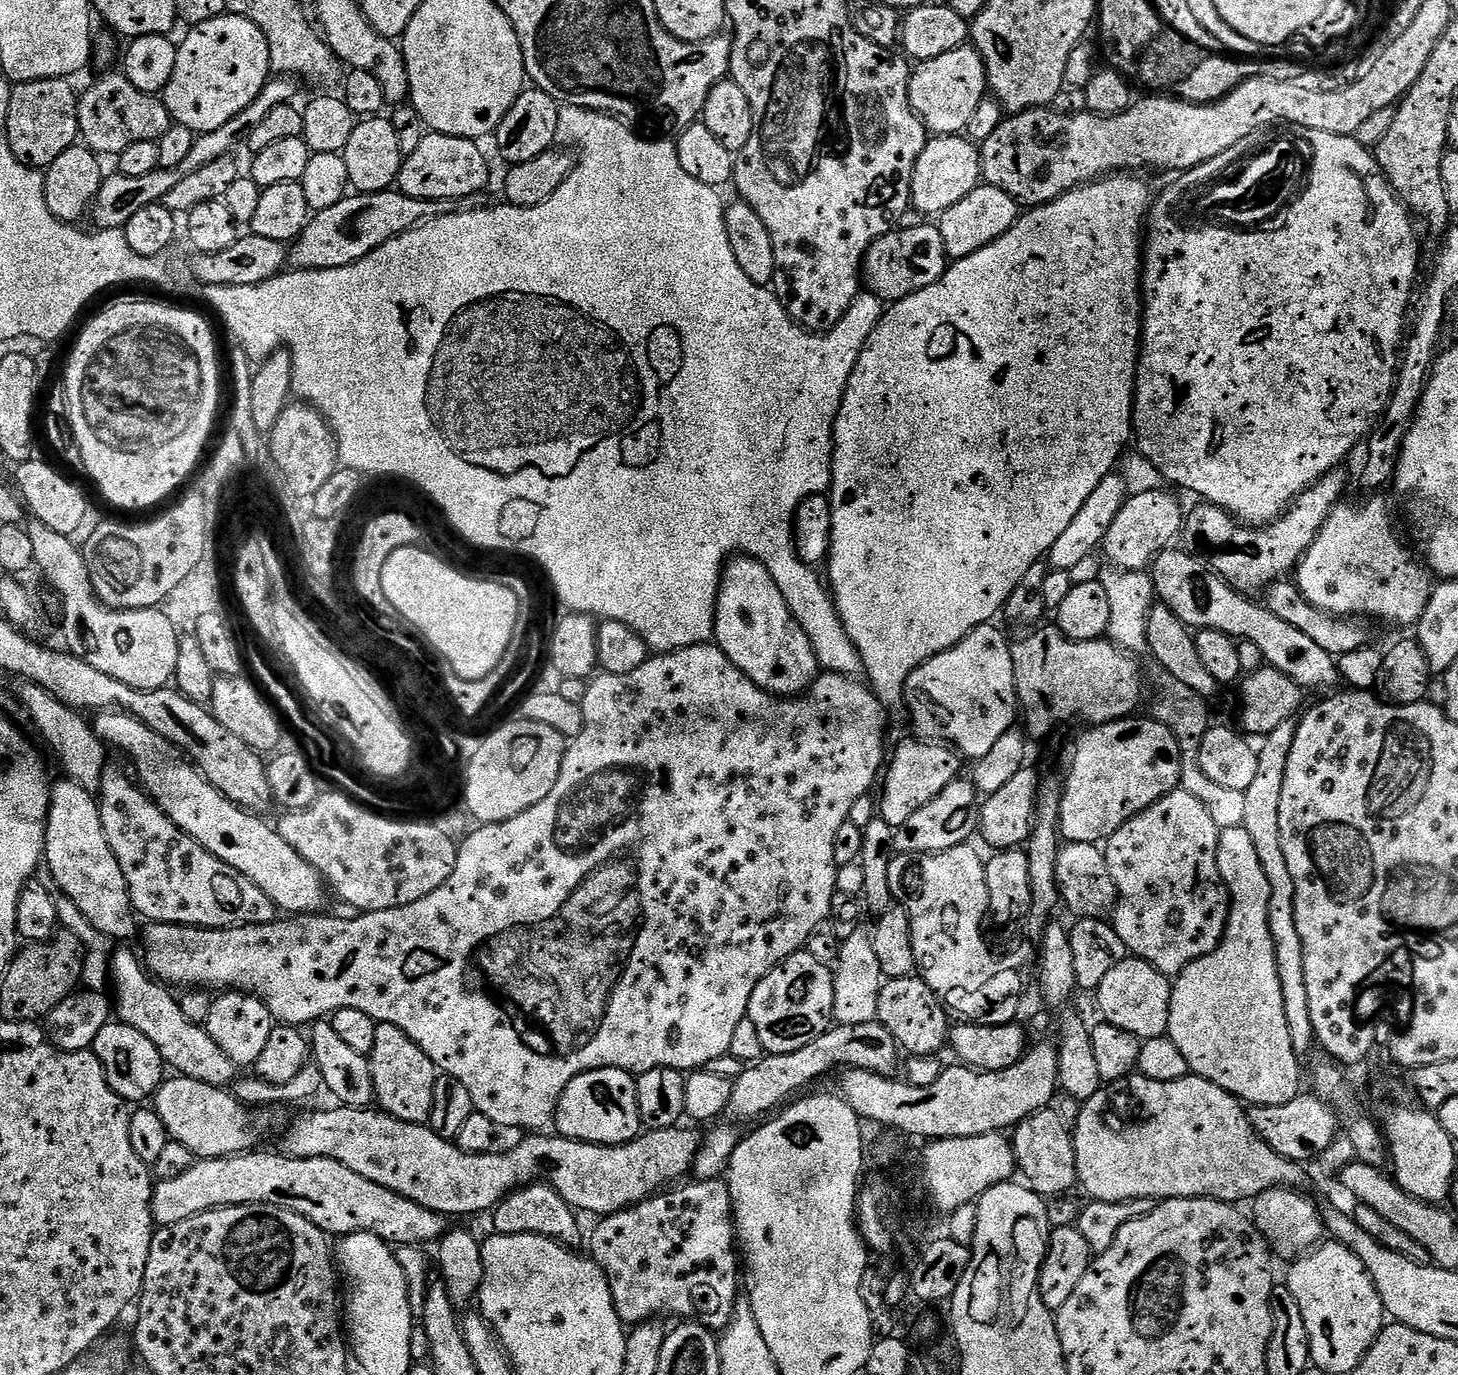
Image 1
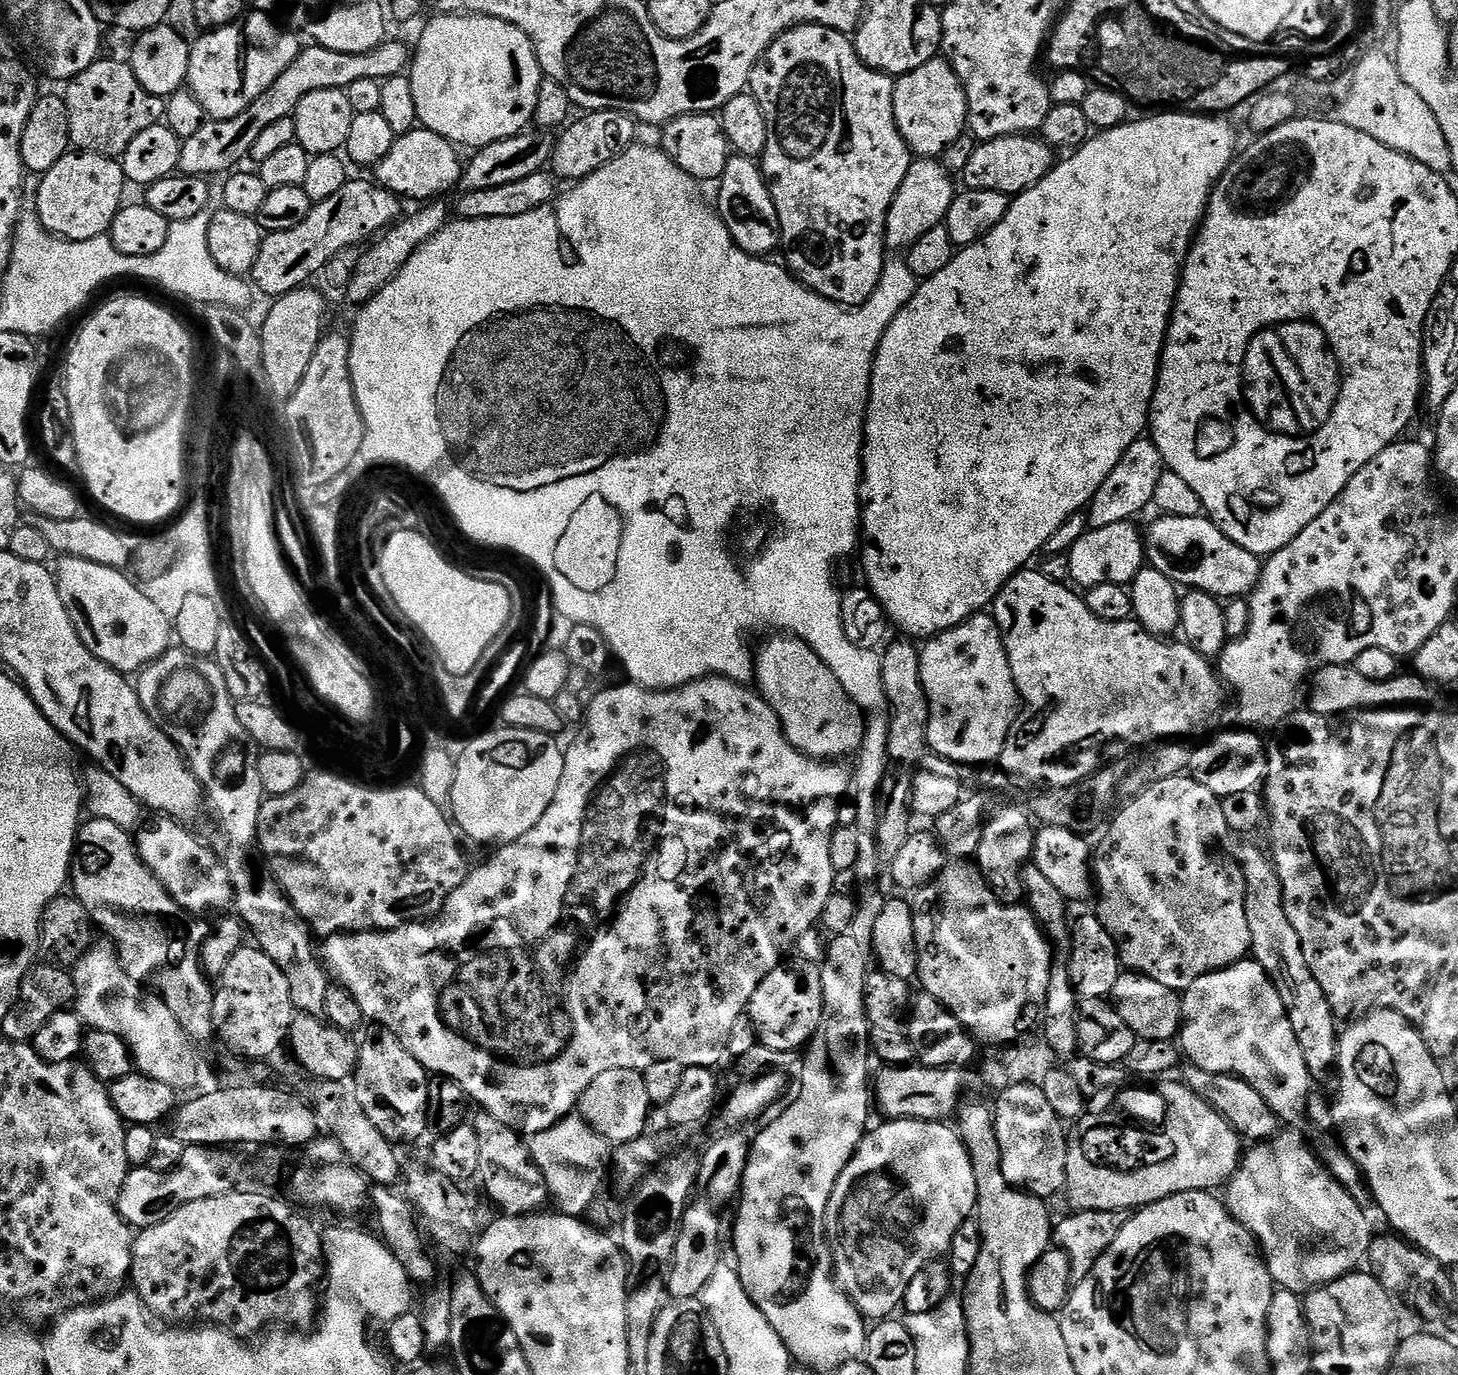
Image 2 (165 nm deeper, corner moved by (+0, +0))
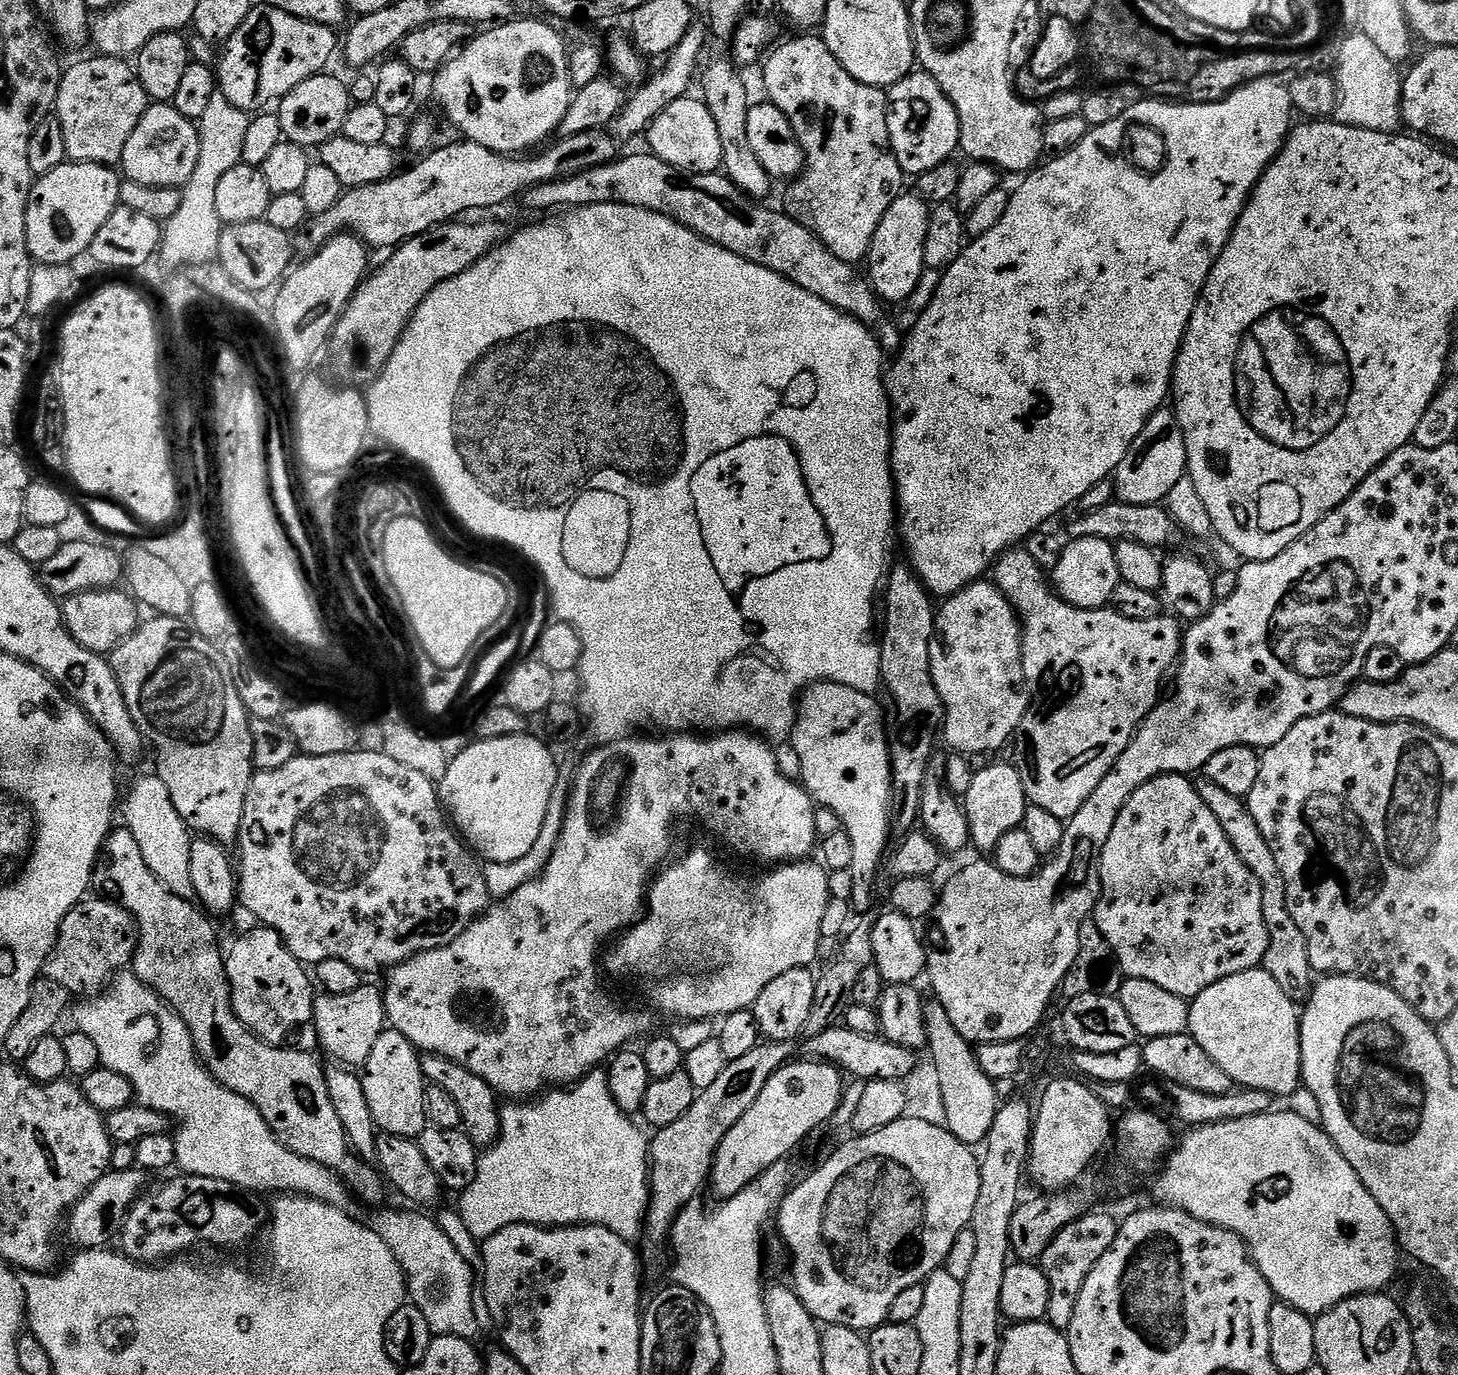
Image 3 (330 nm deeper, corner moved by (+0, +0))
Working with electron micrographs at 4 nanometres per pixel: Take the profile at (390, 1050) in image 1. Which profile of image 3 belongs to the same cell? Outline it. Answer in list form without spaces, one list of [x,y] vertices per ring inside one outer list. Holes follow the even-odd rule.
[[[386,1030],[374,1042],[370,1058],[364,1063],[362,1079],[366,1090],[366,1103],[380,1132],[401,1136],[407,1140],[418,1138],[428,1124],[424,1113],[424,1090],[426,1081],[420,1069],[421,1053],[401,1032]]]

